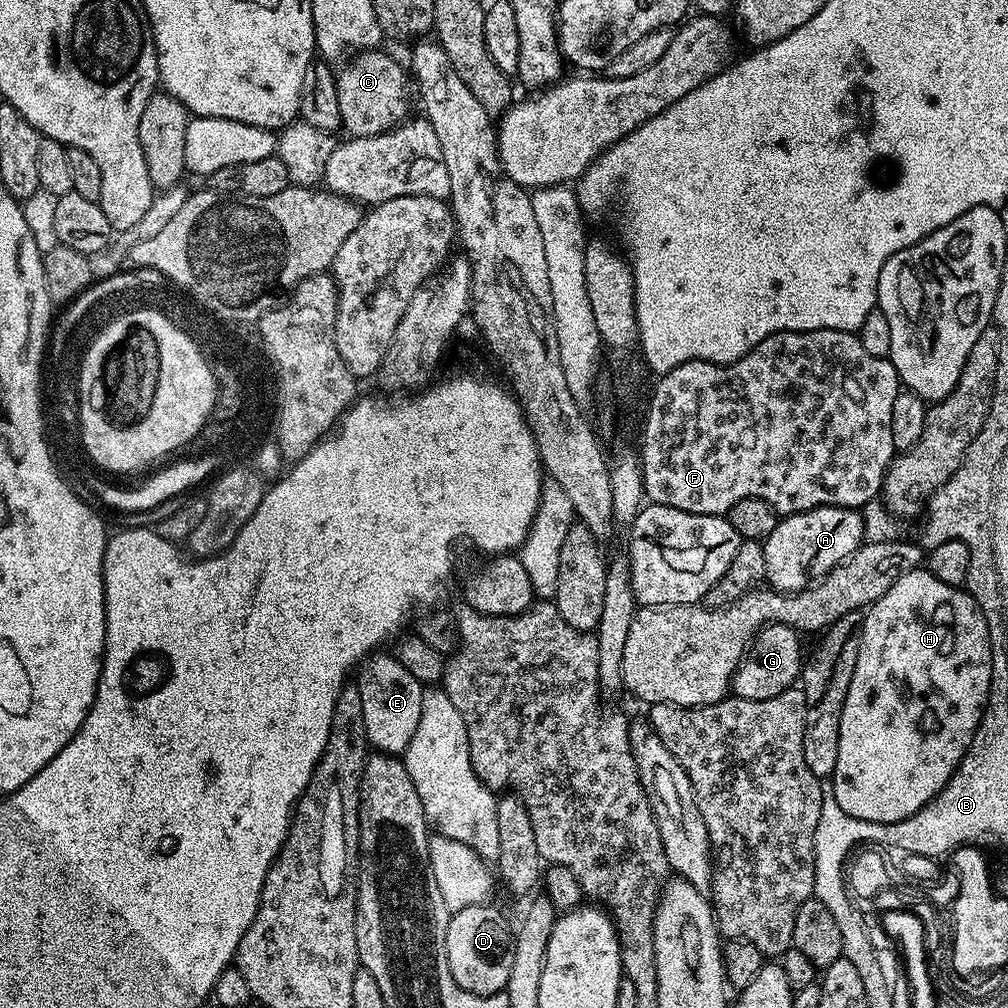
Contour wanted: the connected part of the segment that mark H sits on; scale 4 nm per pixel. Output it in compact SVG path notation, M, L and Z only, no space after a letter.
M923 567L902 574L864 612L858 662L842 706L838 762L831 774L834 798L846 815L875 824L913 816L956 773L992 693L992 647L986 618L963 587L946 586Z

